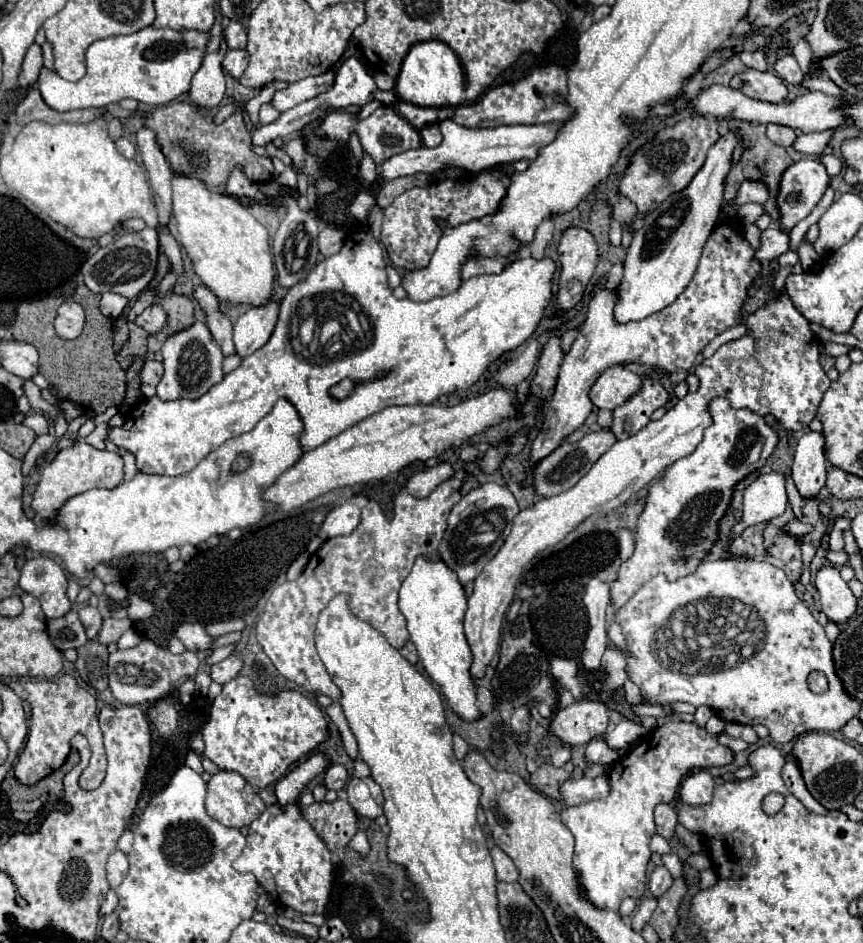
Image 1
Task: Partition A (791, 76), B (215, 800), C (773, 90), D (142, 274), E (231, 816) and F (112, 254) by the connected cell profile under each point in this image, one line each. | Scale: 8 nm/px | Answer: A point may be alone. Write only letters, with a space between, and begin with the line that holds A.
A
B E
C
D F

